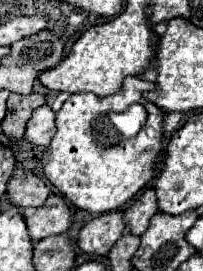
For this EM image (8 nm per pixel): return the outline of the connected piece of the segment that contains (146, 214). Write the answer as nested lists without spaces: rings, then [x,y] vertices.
[[[146,188],[130,208],[124,212],[124,220],[130,228],[132,234],[144,234],[150,226],[150,218],[158,212],[158,200],[156,200],[156,190]]]

